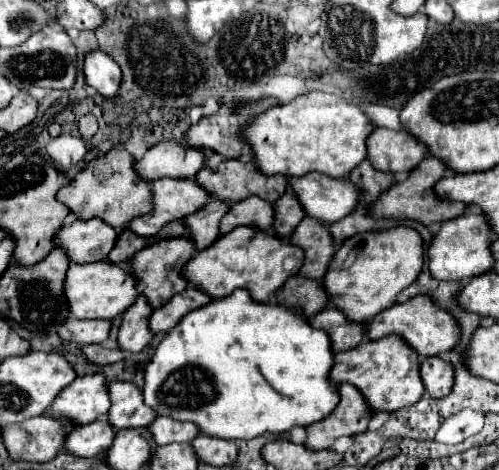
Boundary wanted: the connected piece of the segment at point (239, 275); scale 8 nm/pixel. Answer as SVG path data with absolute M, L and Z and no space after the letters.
M235 227L231 233L221 235L215 245L199 251L189 265L185 265L183 275L197 283L199 289L207 291L213 299L227 297L235 289L247 289L255 301L267 303L289 277L297 275L303 265L303 249L279 239L275 233L265 233L259 229Z

